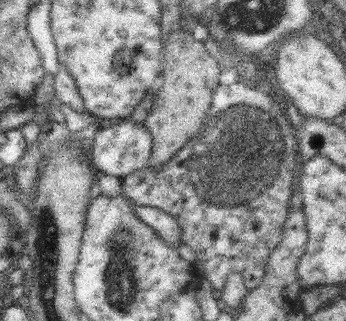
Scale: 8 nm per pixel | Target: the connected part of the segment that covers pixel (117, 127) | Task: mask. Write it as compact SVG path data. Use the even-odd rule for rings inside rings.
M131 116L117 120L110 127L98 129L91 150L93 165L102 172L114 175L123 181L130 173L136 173L150 166L149 161L152 159L155 143L154 135L146 127L145 121L136 123Z

